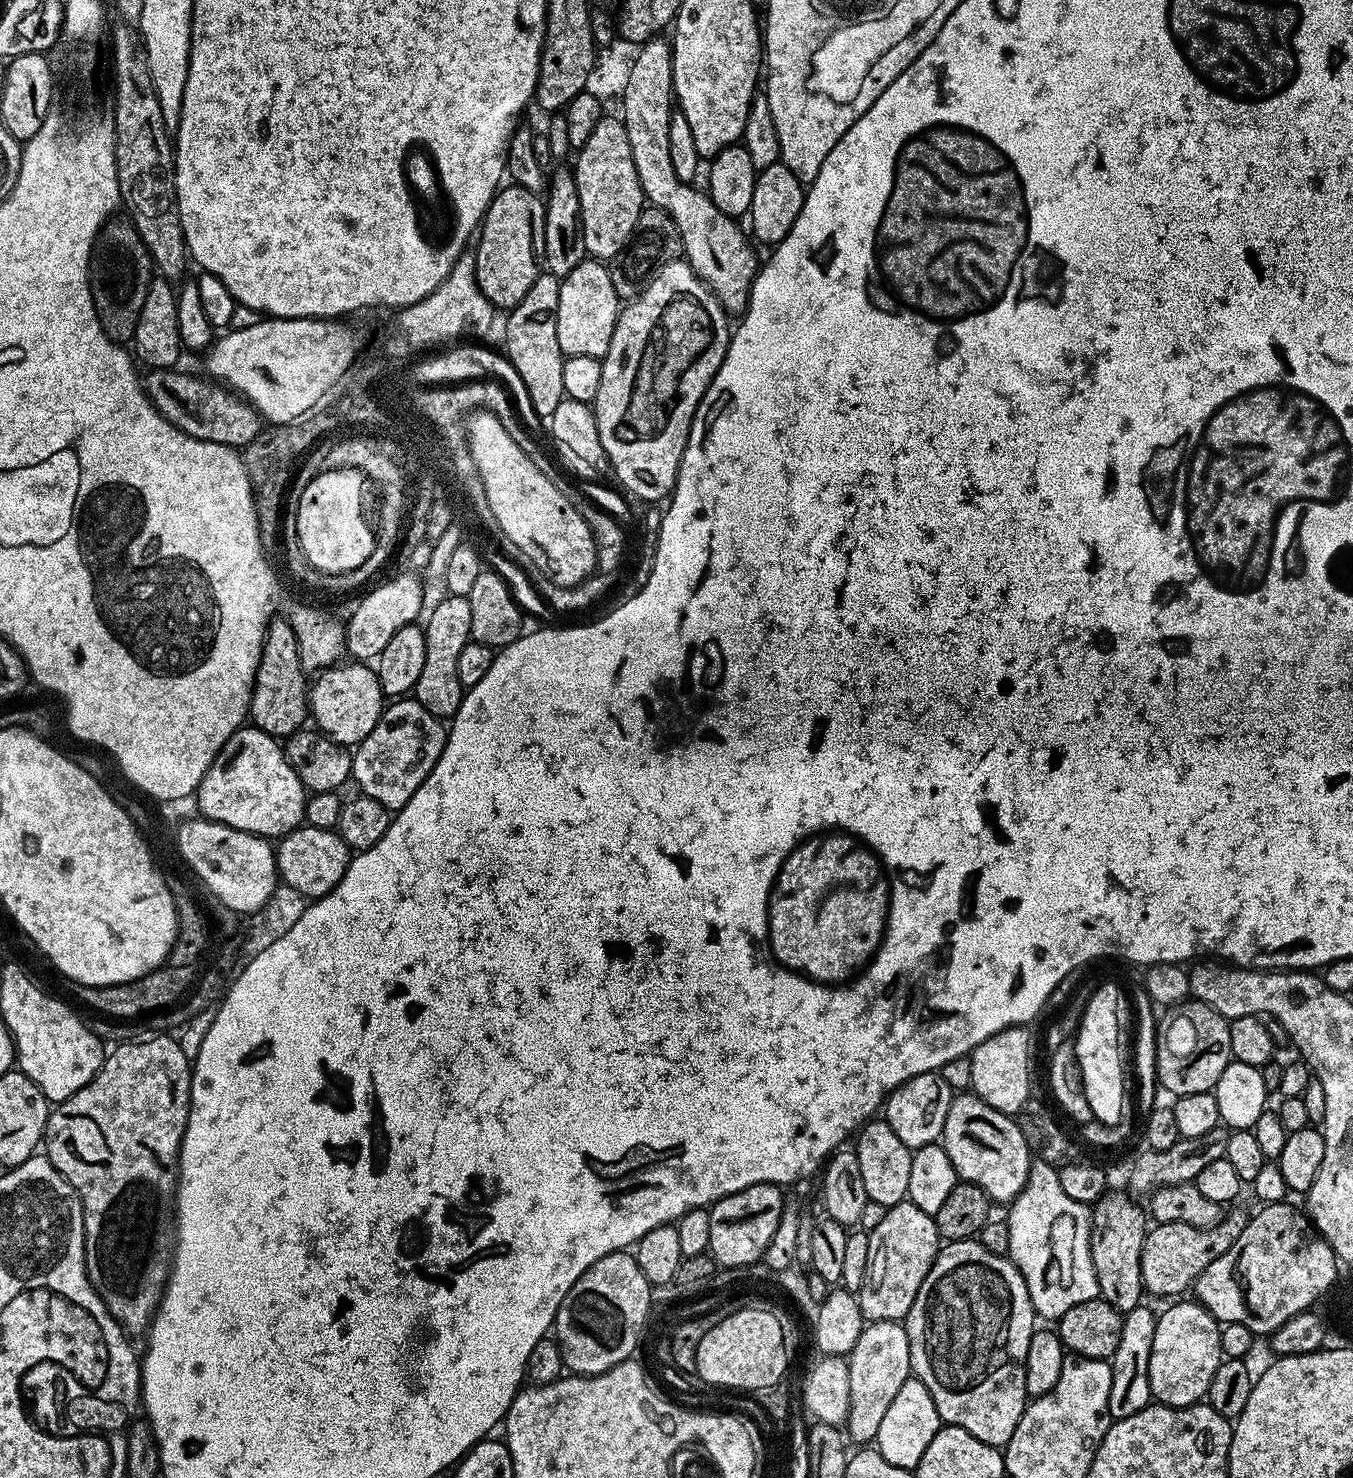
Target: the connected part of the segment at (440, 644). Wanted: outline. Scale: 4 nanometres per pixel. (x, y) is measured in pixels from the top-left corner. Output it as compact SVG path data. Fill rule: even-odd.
M444 596L438 606L434 606L423 621L426 638L426 663L414 689L414 698L430 714L441 718L451 718L460 709L466 689L458 682L458 658L462 655L462 646L472 639L470 630L470 602L466 596Z

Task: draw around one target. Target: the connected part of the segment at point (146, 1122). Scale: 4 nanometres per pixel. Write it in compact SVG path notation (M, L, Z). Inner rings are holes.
M152 1034L147 1037L149 1040L137 1039L135 1042L120 1042L116 1048L107 1053L100 1071L95 1078L82 1090L78 1090L69 1100L59 1101L49 1111L48 1121L44 1127L44 1138L42 1141L43 1155L48 1157L49 1162L74 1186L74 1190L80 1196L80 1201L84 1207L84 1257L86 1258L86 1270L92 1283L93 1290L102 1298L106 1310L116 1319L117 1324L125 1333L132 1332L147 1333L148 1326L152 1322L152 1316L156 1312L156 1307L160 1305L160 1299L164 1293L164 1287L168 1284L168 1274L172 1263L174 1251L174 1197L176 1194L176 1177L178 1175L178 1165L180 1163L180 1143L186 1130L188 1121L188 1111L190 1110L190 1090L192 1089L192 1064L190 1056L184 1053L184 1048L179 1039L171 1034ZM132 1188L132 1205L129 1208L120 1208L120 1203L128 1196L128 1191Z

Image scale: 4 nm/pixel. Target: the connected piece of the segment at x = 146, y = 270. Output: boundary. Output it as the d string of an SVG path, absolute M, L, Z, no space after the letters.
M109 219L105 223L96 236L96 243L92 245L92 301L104 333L111 340L128 342L138 326L138 314L142 314L148 284L154 278L154 261L138 230L127 219L116 219Z

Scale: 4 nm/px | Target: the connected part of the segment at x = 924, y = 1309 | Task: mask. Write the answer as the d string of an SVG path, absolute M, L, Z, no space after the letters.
M979 1239L949 1240L936 1254L930 1274L918 1286L918 1298L902 1321L910 1342L911 1375L930 1390L941 1421L974 1434L978 1442L1003 1449L1014 1438L1018 1422L1030 1403L1026 1390L1026 1350L1038 1317L1022 1274L1007 1256L990 1254Z

